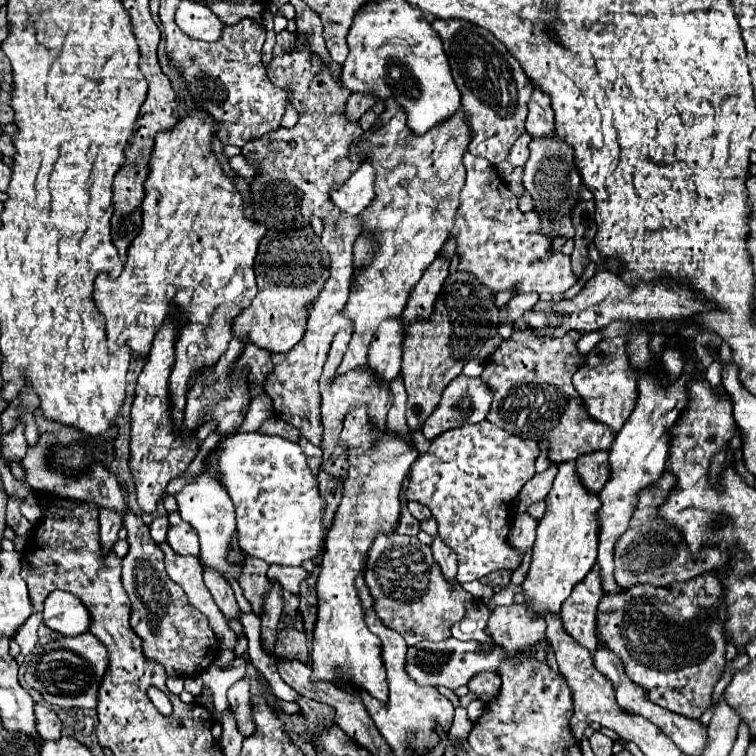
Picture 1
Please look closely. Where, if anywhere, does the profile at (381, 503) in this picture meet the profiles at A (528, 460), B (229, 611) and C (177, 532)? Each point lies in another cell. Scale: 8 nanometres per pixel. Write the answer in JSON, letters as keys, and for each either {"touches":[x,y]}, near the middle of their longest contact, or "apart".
{"A":{"touches":[413,462]},"B":"apart","C":"apart"}

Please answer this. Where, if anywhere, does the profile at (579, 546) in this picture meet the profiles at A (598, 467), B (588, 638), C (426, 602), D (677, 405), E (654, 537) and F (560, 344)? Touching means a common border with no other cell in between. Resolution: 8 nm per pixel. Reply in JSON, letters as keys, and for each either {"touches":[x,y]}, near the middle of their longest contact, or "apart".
{"A":{"touches":[581,481]},"B":{"touches":[574,588]},"C":"apart","D":{"touches":[598,527]},"E":"apart","F":{"touches":[566,461]}}

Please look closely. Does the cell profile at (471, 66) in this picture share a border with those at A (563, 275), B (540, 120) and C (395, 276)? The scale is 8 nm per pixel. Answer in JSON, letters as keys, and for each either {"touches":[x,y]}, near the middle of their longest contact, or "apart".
{"A":{"touches":[482,157]},"B":{"touches":[528,109]},"C":{"touches":[468,127]}}

